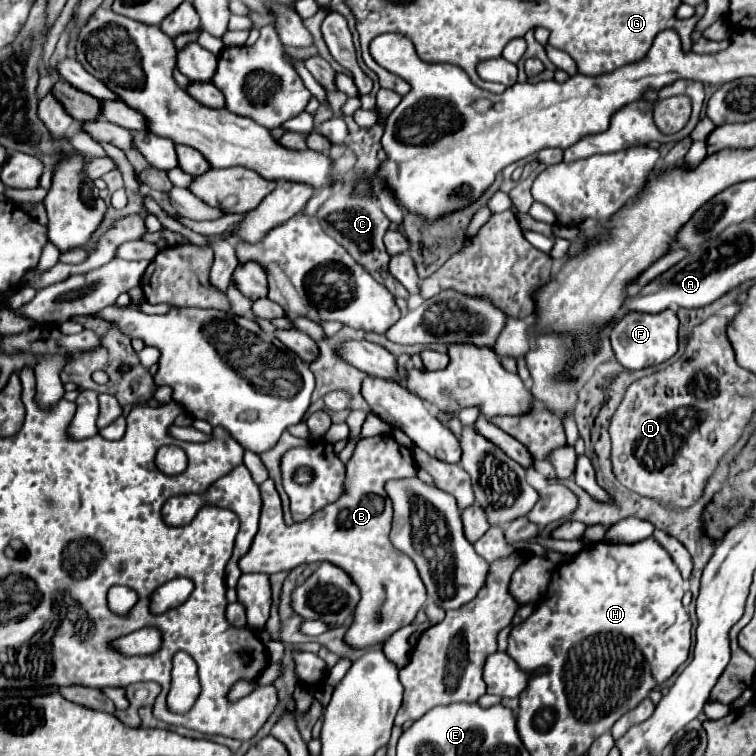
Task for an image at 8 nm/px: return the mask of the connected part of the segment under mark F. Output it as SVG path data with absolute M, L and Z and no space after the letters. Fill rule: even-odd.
M673 310L659 314L625 314L611 330L611 346L621 366L629 370L641 370L667 362L679 350L679 318Z

